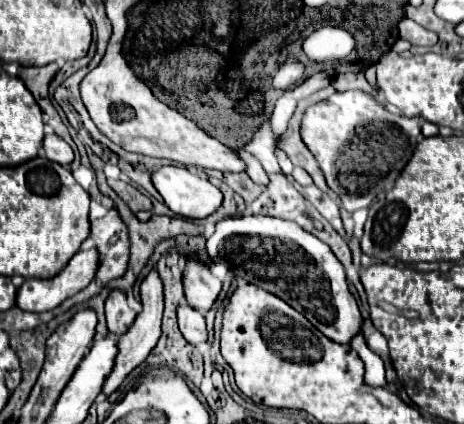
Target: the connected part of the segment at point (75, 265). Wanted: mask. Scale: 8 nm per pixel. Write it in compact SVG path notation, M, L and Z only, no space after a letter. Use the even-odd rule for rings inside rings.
M96 247L78 251L70 263L52 279L26 279L16 297L16 305L24 311L50 311L64 299L70 299L94 279L100 259Z

